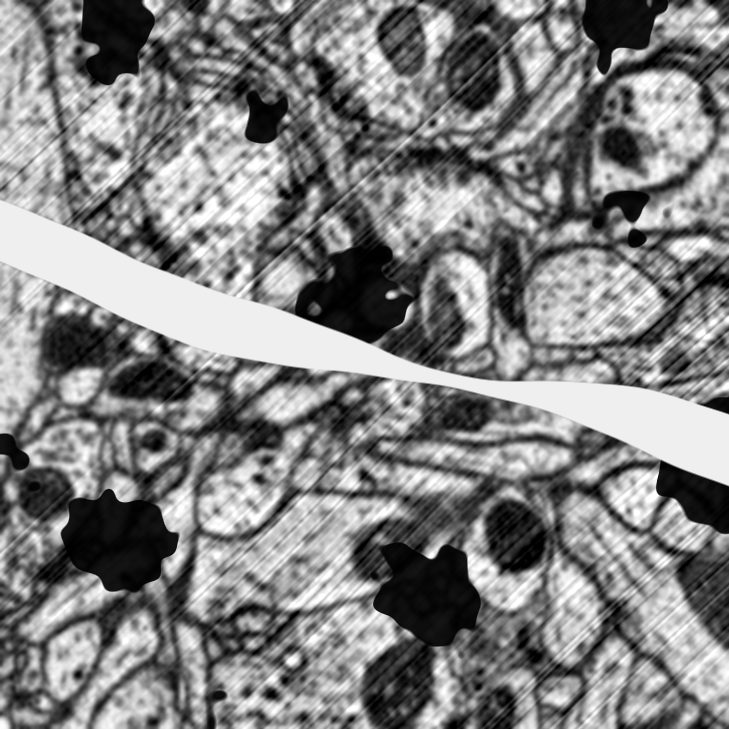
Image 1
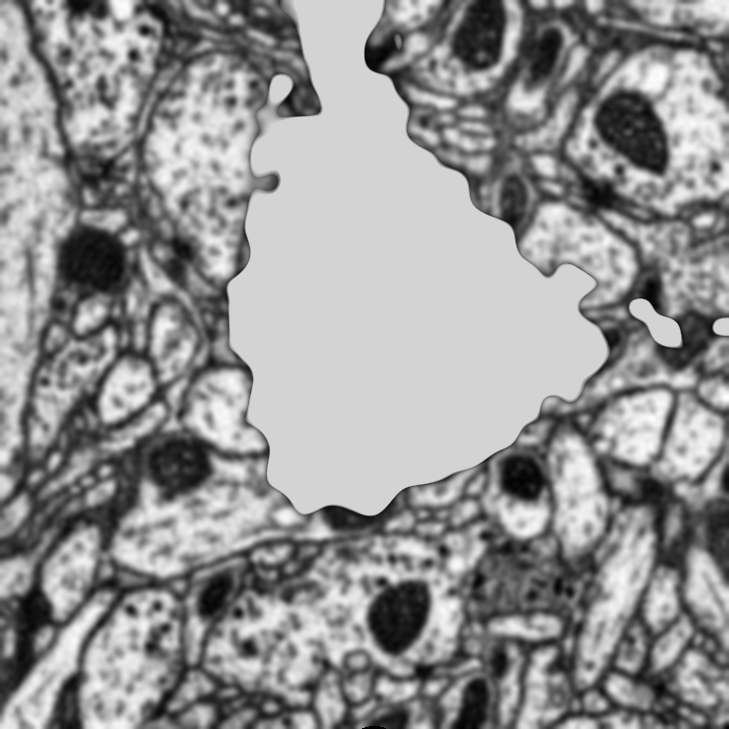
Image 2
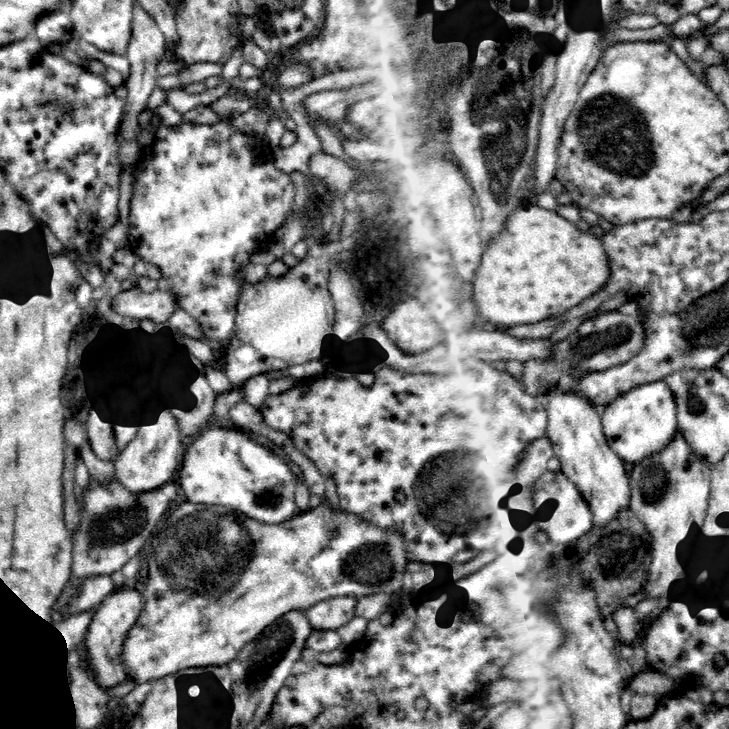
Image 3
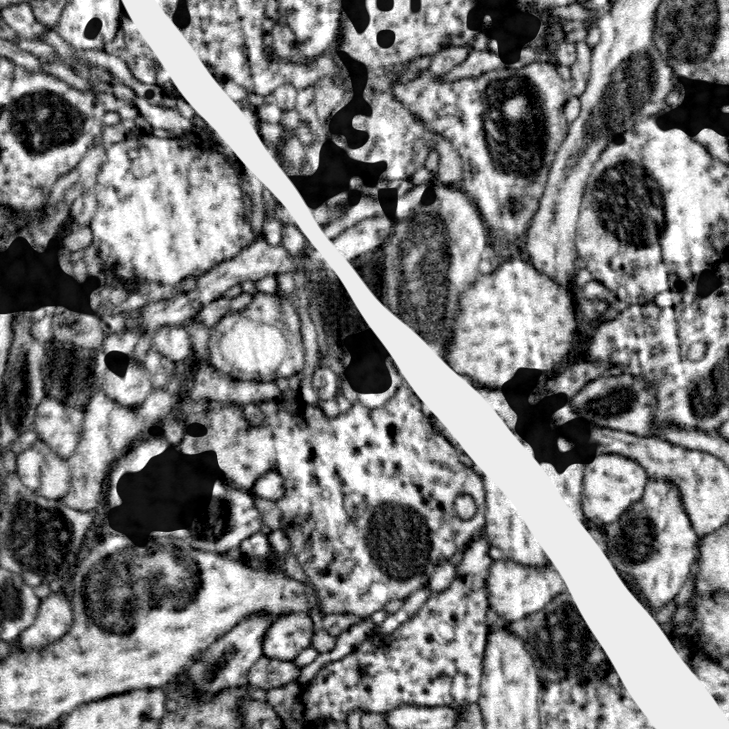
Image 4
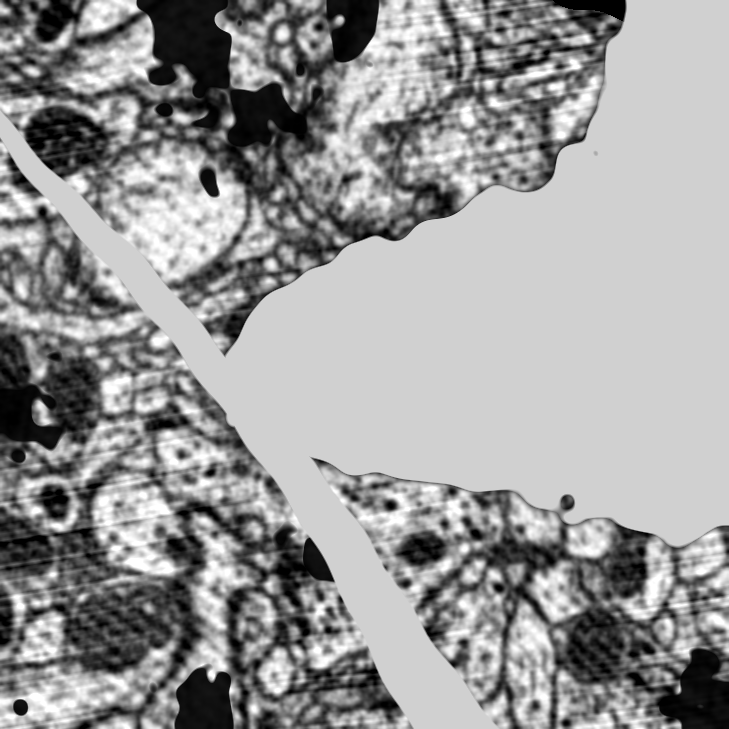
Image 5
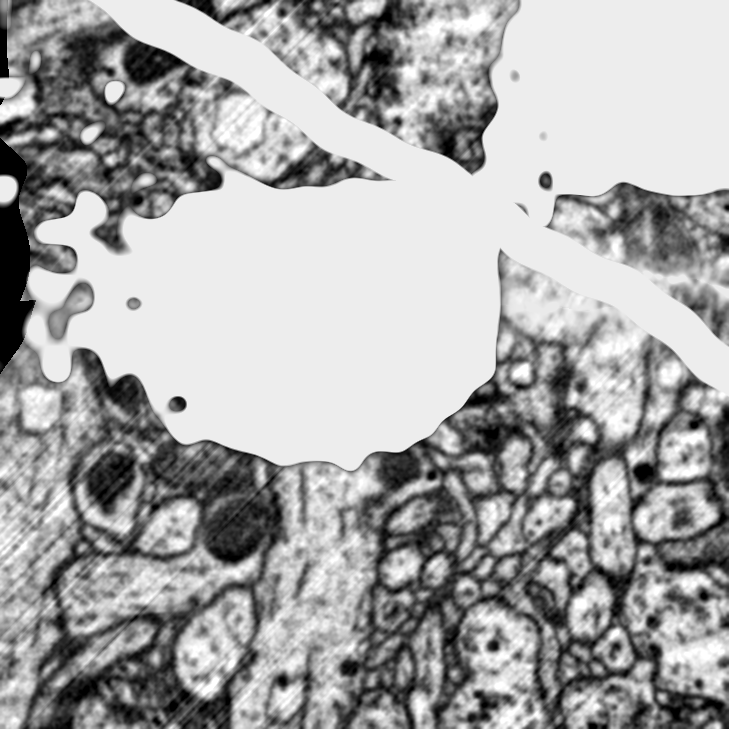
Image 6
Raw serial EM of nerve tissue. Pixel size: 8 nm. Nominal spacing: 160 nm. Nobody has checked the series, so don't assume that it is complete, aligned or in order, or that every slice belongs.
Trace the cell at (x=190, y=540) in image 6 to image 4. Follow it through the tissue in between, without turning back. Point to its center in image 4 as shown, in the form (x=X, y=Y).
(x=55, y=615)

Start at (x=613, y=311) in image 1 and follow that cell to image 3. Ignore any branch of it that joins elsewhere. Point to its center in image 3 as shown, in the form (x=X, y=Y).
(x=542, y=265)

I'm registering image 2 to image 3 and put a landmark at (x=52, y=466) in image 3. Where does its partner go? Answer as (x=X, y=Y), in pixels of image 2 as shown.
(x=32, y=370)

